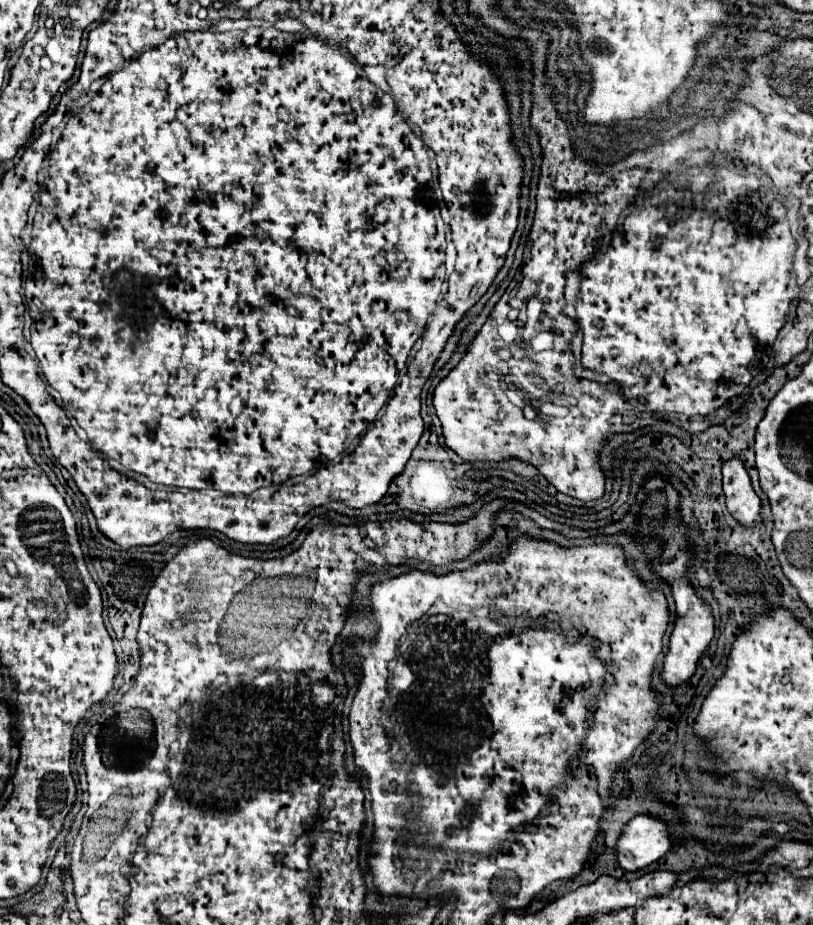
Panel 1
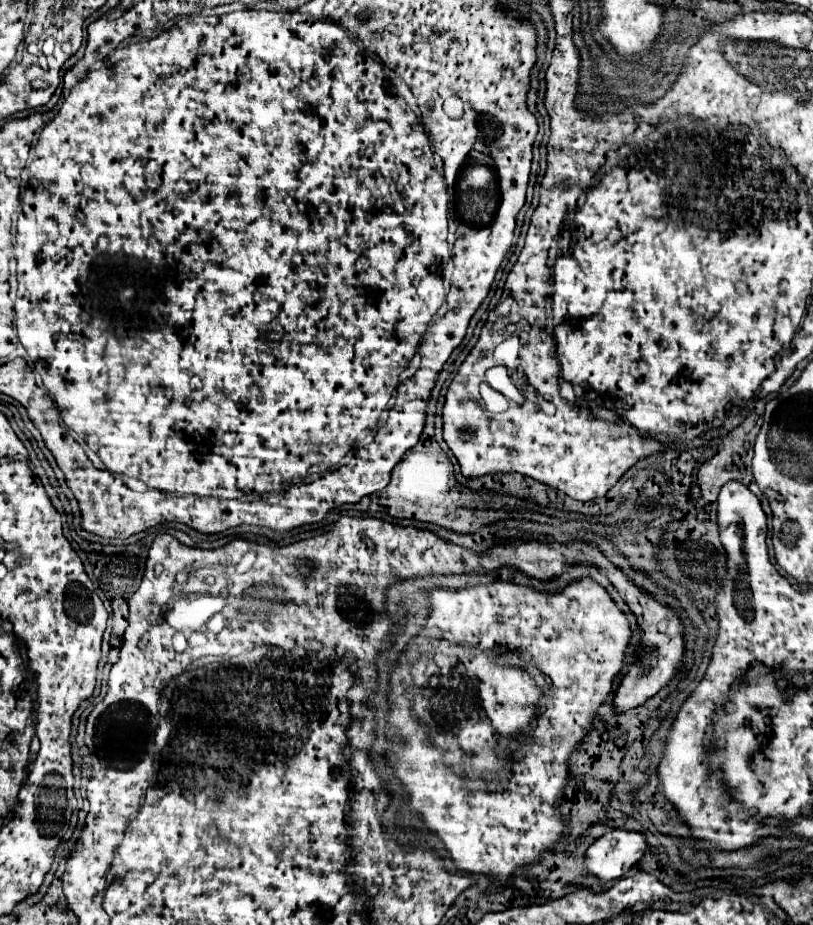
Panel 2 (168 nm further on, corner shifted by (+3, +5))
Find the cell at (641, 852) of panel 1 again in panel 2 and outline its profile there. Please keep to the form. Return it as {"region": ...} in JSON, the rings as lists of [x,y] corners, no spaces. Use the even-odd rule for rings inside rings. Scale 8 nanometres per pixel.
{"region":[[[614,829],[596,839],[586,851],[588,871],[602,881],[620,879],[630,867],[634,867],[648,849],[646,835],[642,831]]]}

